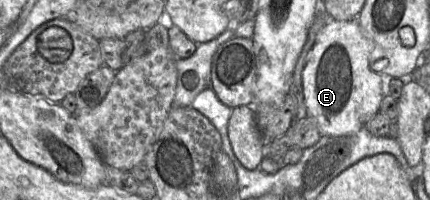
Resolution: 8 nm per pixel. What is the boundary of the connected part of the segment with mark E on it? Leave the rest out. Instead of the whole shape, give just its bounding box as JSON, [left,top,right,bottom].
[303,20,384,136]

